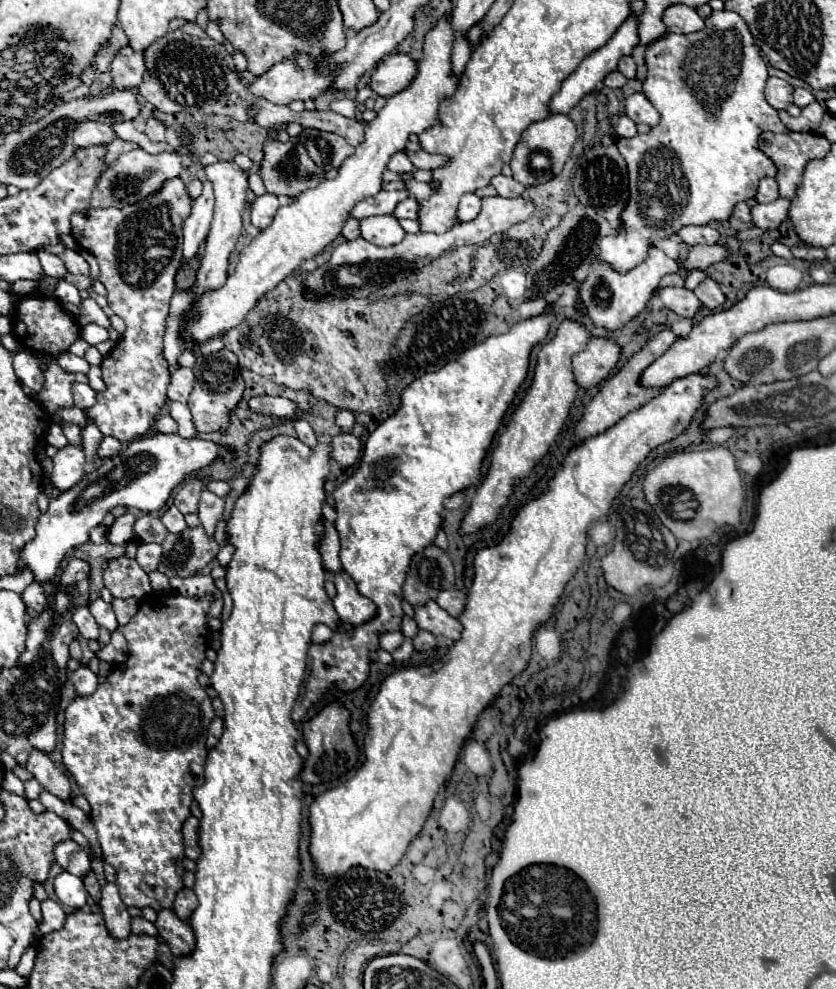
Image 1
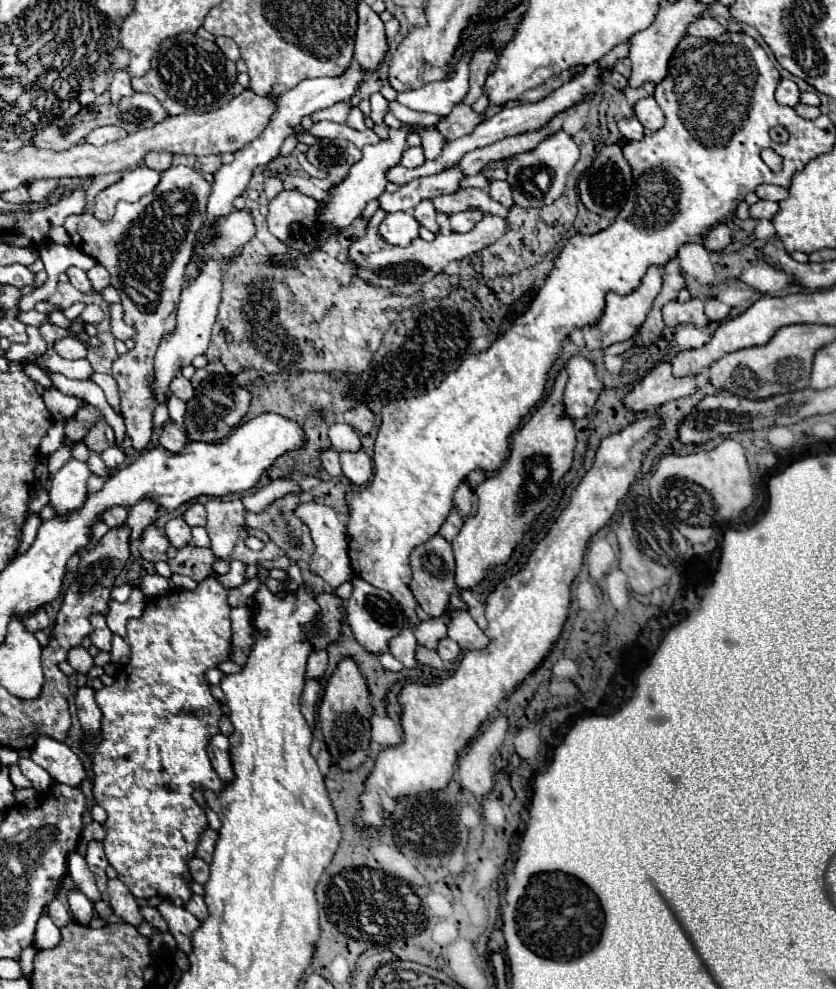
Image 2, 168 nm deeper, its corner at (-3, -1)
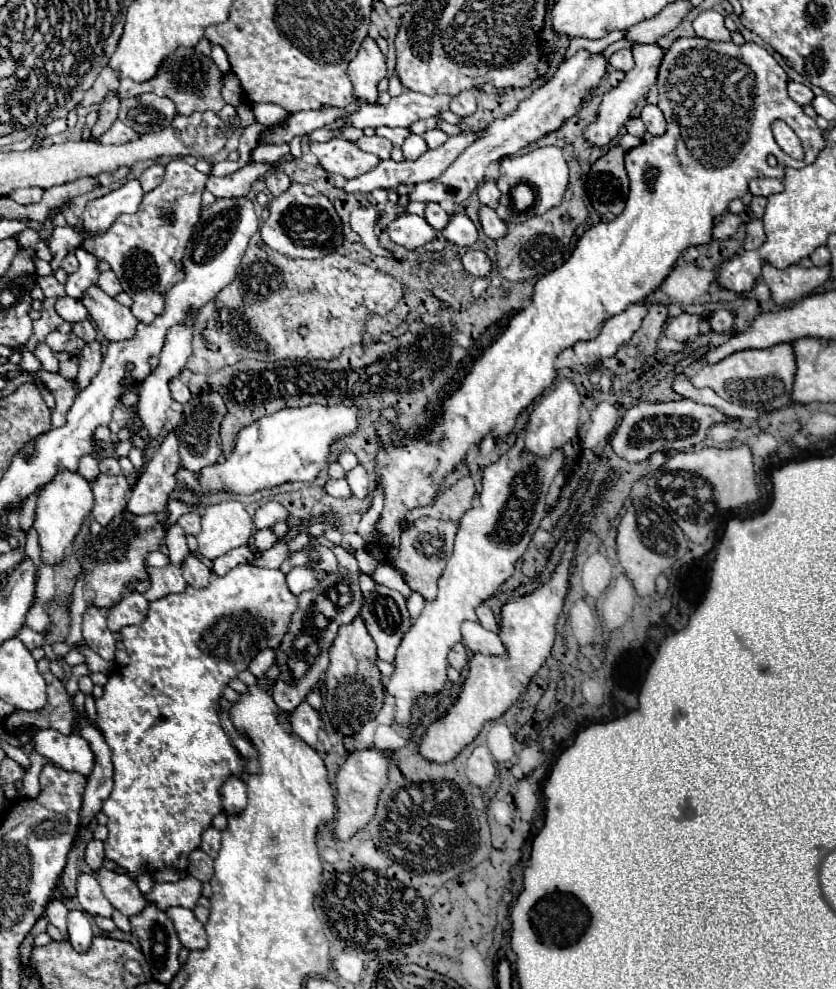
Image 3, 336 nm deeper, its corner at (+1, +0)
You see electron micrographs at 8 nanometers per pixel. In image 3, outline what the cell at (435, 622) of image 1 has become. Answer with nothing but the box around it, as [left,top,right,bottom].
[462,622,506,656]

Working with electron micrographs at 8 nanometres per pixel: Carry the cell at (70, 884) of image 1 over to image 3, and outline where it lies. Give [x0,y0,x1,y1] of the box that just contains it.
[68,910,94,950]

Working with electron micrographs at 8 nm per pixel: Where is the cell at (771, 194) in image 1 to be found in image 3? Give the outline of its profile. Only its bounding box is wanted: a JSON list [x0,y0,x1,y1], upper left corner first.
[750,178,784,196]

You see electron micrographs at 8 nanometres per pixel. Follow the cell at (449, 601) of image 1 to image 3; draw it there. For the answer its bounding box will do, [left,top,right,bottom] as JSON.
[476,604,498,632]

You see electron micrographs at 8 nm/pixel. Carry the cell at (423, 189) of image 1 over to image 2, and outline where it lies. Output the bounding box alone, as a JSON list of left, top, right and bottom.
[434,188,508,219]

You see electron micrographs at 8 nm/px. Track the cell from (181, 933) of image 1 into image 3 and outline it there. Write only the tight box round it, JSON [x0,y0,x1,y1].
[166,906,206,950]

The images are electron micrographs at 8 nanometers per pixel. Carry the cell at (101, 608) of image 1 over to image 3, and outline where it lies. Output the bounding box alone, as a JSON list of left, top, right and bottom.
[108,592,148,632]

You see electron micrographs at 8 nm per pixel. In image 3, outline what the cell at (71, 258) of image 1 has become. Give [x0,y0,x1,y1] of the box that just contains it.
[96,270,122,296]

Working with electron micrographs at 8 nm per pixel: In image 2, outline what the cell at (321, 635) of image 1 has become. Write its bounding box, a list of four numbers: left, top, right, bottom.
[306,651,328,681]

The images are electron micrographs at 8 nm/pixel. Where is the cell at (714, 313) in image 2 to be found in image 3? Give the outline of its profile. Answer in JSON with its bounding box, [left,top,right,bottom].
[710,310,734,332]

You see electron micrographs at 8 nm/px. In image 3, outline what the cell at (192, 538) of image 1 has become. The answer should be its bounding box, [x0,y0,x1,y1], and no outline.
[182,554,212,588]

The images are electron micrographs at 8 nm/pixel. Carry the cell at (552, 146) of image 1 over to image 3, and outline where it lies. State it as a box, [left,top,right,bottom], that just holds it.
[498,146,568,222]

